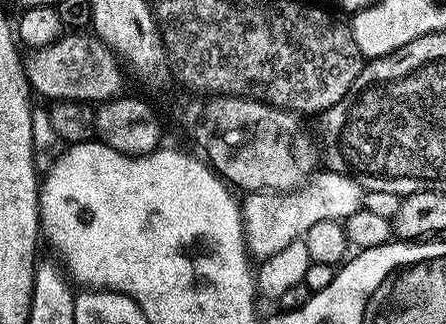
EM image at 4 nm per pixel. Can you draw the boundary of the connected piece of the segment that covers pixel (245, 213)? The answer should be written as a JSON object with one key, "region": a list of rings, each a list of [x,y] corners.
{"region":[[[317,171],[303,183],[287,191],[252,191],[243,198],[240,218],[243,221],[243,241],[247,252],[256,259],[282,251],[286,243],[303,238],[314,223],[343,222],[362,208],[363,190],[353,177],[331,171]]]}

